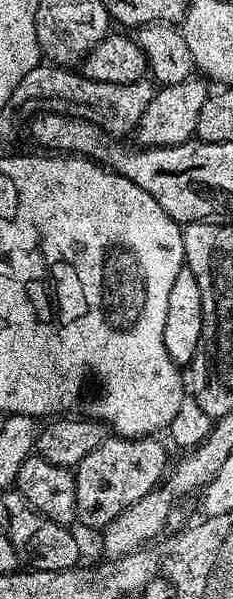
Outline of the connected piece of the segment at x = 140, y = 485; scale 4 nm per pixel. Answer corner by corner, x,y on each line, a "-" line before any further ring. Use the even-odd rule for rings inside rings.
109,435
106,436
103,443
99,443
99,447
95,447
95,451
88,453
87,456
85,456
85,458
76,465
73,478
75,479
75,507
77,508
76,520
78,522
82,521
83,524
90,525
91,528
97,529
96,531
104,530
105,526
110,525
120,513
127,511
127,507
131,507
131,503
139,503
139,499
143,499
143,495
147,495
153,489
160,486
163,478
166,476
167,465
165,469
165,449
159,442
157,442
157,440
158,438
156,436
119,437
116,435

